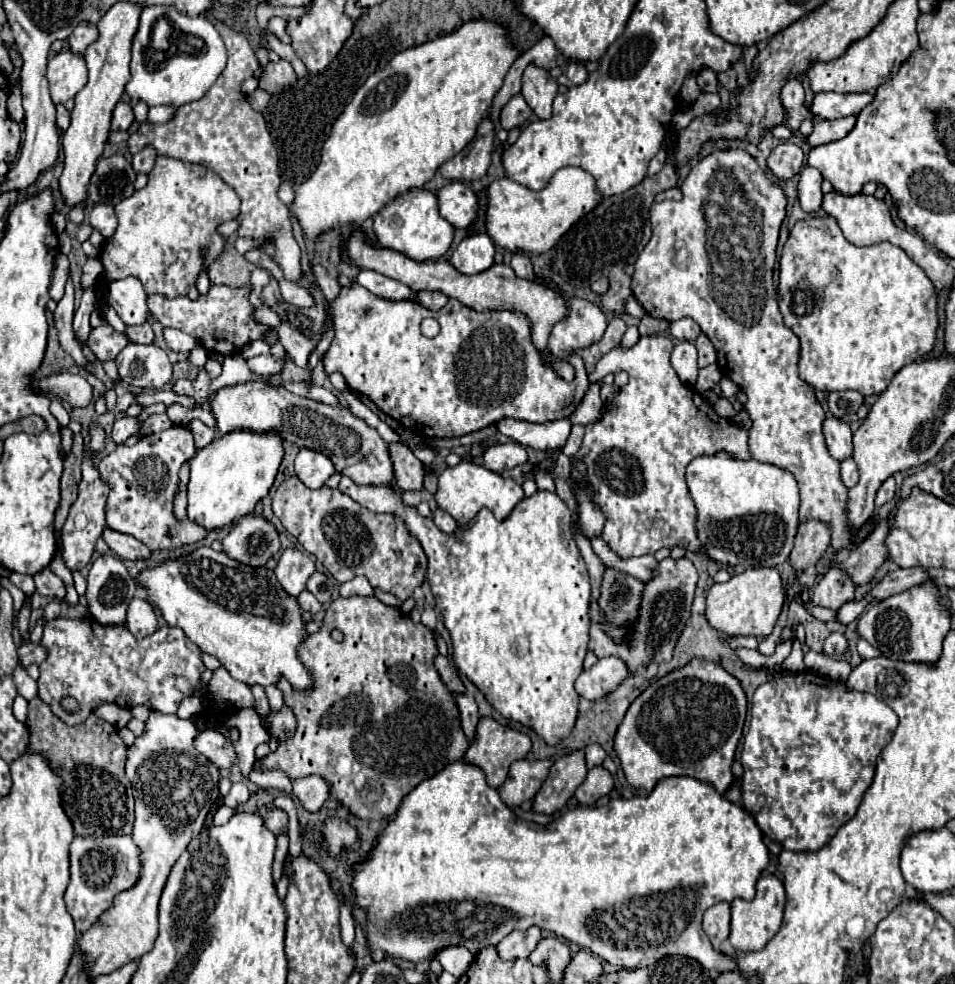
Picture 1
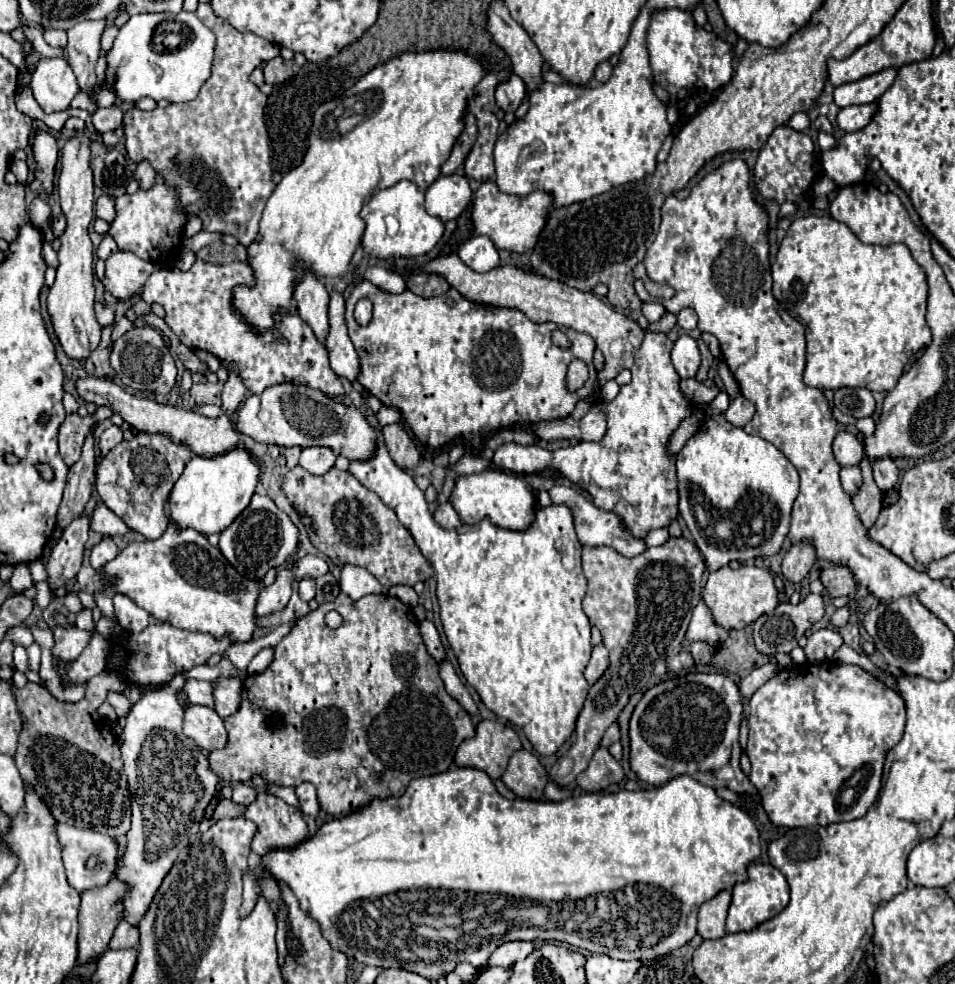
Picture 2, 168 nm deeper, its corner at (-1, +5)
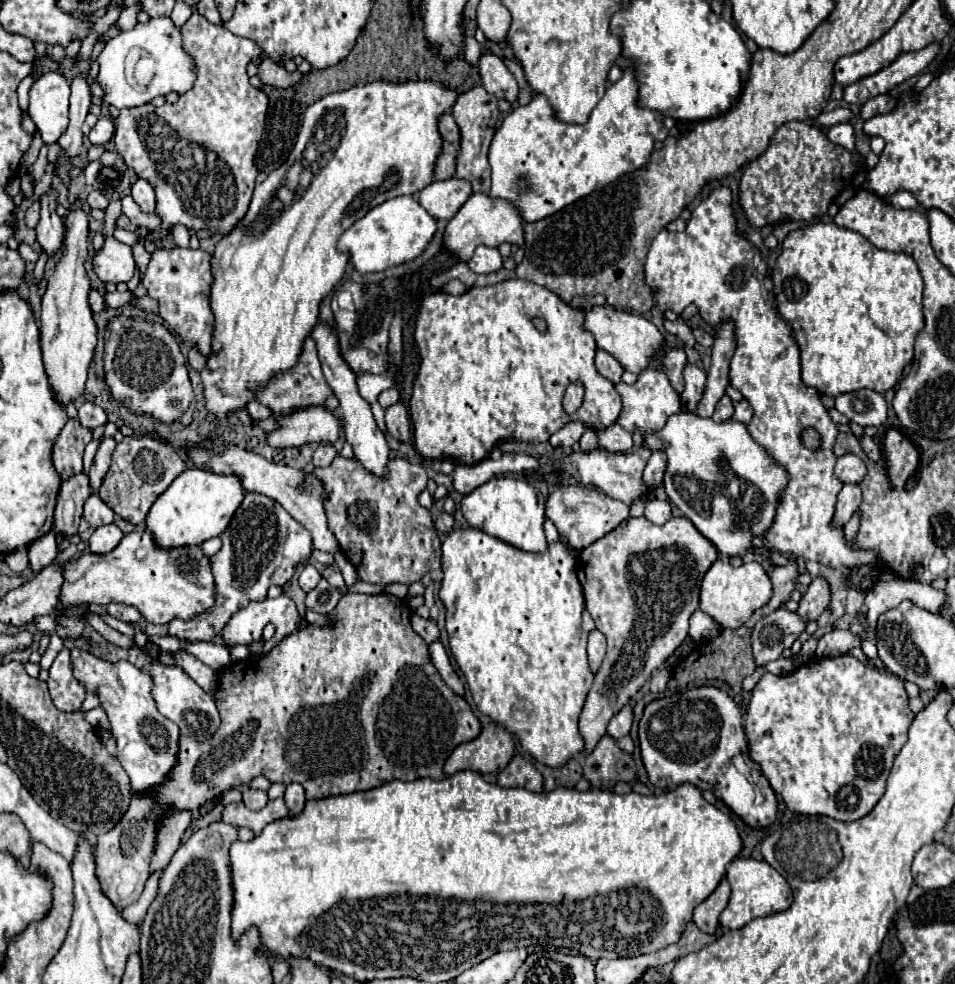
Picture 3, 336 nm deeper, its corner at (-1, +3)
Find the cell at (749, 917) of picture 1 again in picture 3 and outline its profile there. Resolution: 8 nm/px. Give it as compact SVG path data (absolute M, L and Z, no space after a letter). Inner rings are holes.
M737 857L734 862L730 862L730 866L726 870L726 878L732 886L732 896L730 896L728 906L722 912L720 924L724 928L730 928L730 930L738 930L754 918L782 912L782 910L790 908L790 904L794 900L788 882L764 860L758 862L754 858Z

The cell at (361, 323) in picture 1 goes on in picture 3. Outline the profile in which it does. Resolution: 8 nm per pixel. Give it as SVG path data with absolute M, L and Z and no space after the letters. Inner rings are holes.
M506 280L506 282L500 282L500 284L494 284L494 286L484 286L484 288L470 288L468 292L460 294L460 296L452 296L452 294L446 294L446 292L436 292L436 294L430 294L422 300L420 304L420 312L418 312L418 318L416 318L416 330L414 330L414 340L420 348L420 356L422 356L422 362L420 362L420 372L414 380L414 392L412 392L412 398L410 398L410 416L412 416L412 426L414 426L414 446L416 450L426 456L426 458L440 458L440 456L448 456L448 458L454 458L456 462L462 462L462 464L476 464L480 462L482 458L486 458L486 454L492 450L492 446L498 442L498 440L520 440L520 442L534 442L534 444L540 444L540 442L546 442L556 430L560 430L564 424L572 422L572 420L578 420L582 424L586 424L588 428L600 432L608 426L612 426L618 416L620 416L620 410L622 410L622 400L620 400L620 394L616 394L616 388L614 384L604 378L596 366L594 366L594 354L596 354L596 340L592 336L592 332L584 330L584 312L582 310L572 310L570 304L562 302L556 294L552 294L548 288L544 286L538 286L534 282L528 282L528 280ZM532 318L540 318L546 322L546 332L540 332L534 324L532 324ZM572 382L584 382L584 388L588 390L588 400L582 402L582 406L578 408L578 412L574 416L566 414L562 410L562 398L564 398L564 392L568 388L568 384Z

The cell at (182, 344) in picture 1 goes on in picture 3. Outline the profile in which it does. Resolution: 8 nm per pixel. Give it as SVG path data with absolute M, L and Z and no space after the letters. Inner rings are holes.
M106 291L104 298L107 305L112 308L120 308L126 303L135 305L135 298L130 291L126 291L123 293L120 293L118 291L109 293Z

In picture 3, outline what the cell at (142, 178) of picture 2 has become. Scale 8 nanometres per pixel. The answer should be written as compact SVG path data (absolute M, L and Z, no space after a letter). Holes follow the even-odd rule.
M140 178L140 180L136 180L132 184L132 198L140 206L142 212L146 212L146 214L152 214L154 212L156 198L154 198L154 190L152 190L152 186L150 186L148 180L142 180Z

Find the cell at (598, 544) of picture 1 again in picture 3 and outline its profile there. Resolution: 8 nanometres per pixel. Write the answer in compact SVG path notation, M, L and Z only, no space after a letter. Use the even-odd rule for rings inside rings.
M576 484L576 486L559 486L550 494L546 502L546 516L554 522L560 536L570 546L582 550L592 542L596 542L598 538L602 538L604 534L608 534L610 530L614 530L620 522L624 522L624 518L630 518L630 510L624 502L610 498L600 490Z

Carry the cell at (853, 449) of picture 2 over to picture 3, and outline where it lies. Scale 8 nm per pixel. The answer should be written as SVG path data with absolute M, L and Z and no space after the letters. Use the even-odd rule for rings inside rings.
M844 454L844 458L838 458L834 474L842 484L860 484L866 476L866 464L854 454Z

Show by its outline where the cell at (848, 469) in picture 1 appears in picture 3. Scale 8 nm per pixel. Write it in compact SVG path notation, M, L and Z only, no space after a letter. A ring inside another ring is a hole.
M844 486L840 490L840 494L838 494L838 502L836 502L836 512L834 512L834 518L832 518L832 526L842 528L852 518L852 514L858 510L860 502L862 502L860 486Z

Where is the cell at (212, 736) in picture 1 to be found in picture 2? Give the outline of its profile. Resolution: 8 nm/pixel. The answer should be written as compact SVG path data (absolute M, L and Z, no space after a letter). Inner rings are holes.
M188 706L184 712L184 734L204 752L220 750L228 744L222 718L206 706Z

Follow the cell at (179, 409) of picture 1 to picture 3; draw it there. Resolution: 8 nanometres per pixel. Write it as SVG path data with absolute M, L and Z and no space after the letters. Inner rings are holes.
M190 348L190 352L188 352L188 362L190 362L190 366L192 368L196 368L198 372L204 368L204 362L206 362L206 356L198 350L198 348Z

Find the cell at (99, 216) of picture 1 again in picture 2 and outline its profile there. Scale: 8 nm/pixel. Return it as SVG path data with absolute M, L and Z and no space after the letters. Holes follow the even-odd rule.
M100 196L94 204L94 212L96 212L96 218L102 218L106 220L108 224L116 218L116 208L114 208L114 198L110 196Z

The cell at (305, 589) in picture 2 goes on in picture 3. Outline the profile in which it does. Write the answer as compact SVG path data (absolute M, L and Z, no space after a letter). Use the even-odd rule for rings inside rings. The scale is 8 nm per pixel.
M306 564L304 568L302 568L302 572L300 572L300 576L298 576L298 584L300 584L300 588L304 590L304 592L308 592L308 590L312 590L312 588L316 588L316 584L320 582L320 572L312 566L312 564Z

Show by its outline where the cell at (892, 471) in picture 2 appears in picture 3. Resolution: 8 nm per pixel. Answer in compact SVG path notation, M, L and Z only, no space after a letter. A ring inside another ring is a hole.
M858 436L858 442L860 442L860 446L862 446L862 450L866 452L866 456L870 458L870 460L874 460L874 462L878 462L880 460L880 456L882 456L882 452L880 452L880 446L870 438L870 436Z

